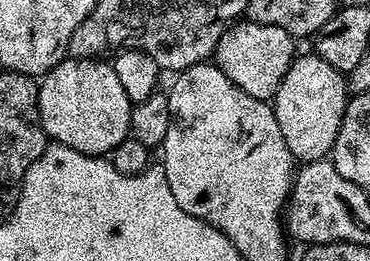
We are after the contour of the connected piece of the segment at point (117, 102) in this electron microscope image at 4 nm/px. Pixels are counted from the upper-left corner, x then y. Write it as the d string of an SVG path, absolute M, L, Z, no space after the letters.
M67 57L47 72L38 88L38 121L47 139L85 154L109 155L128 137L131 107L113 65L106 60Z

